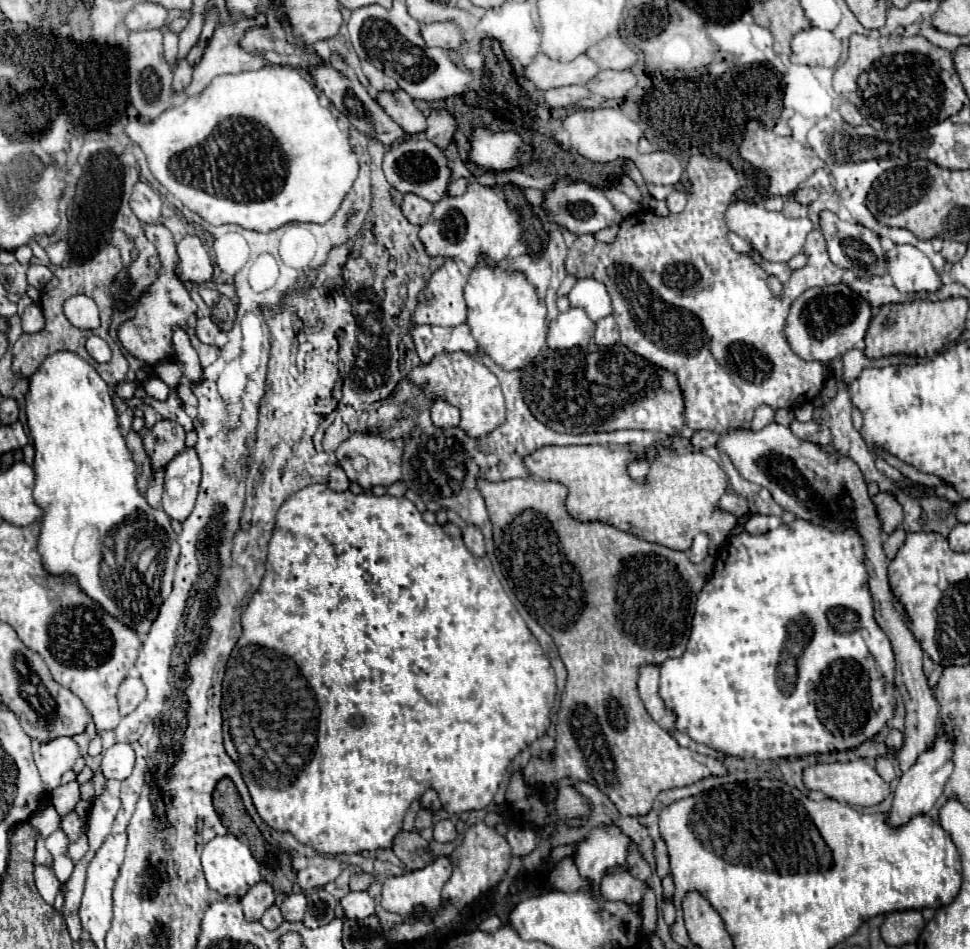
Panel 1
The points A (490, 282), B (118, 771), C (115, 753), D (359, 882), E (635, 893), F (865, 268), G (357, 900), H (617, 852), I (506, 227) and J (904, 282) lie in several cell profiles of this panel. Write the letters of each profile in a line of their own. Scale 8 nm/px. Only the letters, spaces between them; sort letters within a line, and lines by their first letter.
A
B C
D
E
F
G
H
I
J

